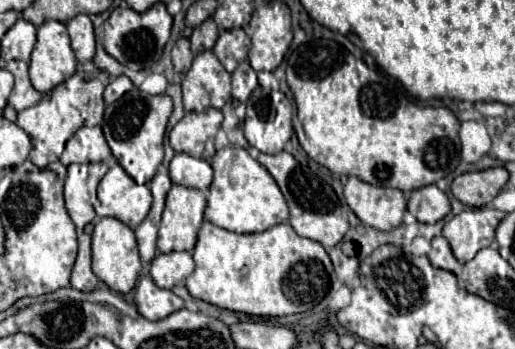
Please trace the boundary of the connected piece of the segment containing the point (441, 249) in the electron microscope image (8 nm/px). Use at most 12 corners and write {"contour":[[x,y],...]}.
{"contour":[[444,236],[432,240],[432,266],[460,274],[464,266],[454,258]]}

